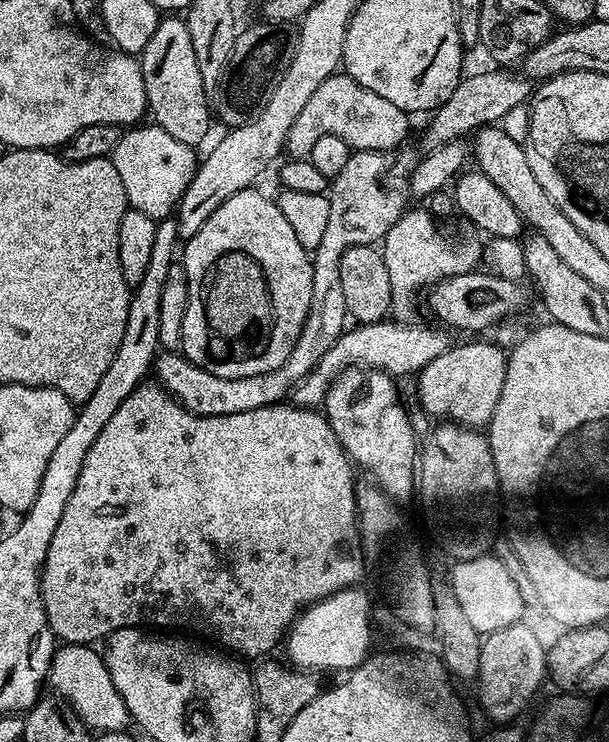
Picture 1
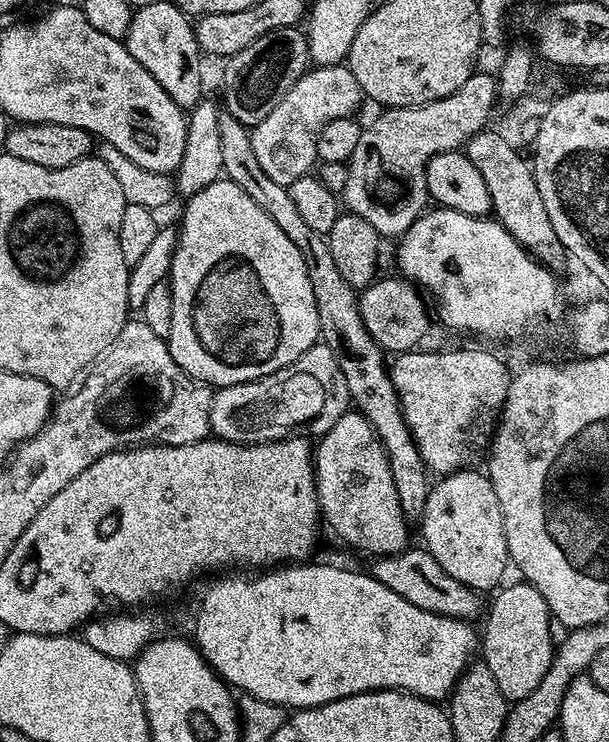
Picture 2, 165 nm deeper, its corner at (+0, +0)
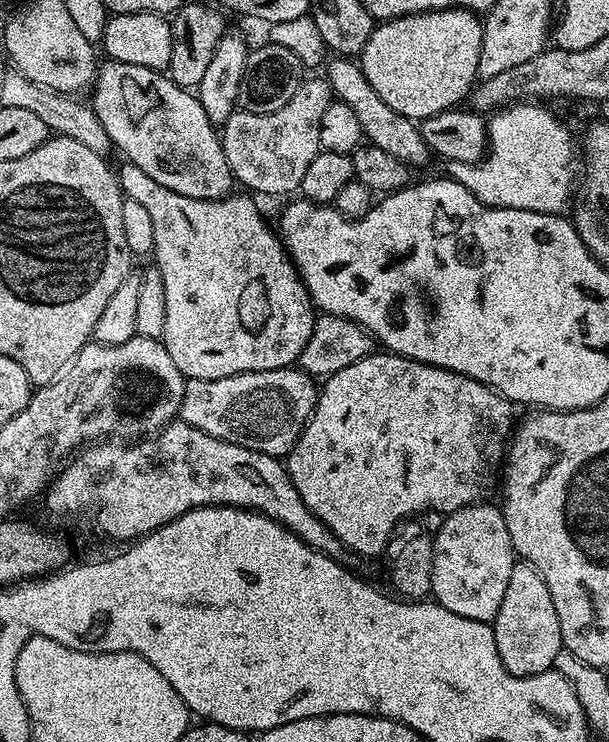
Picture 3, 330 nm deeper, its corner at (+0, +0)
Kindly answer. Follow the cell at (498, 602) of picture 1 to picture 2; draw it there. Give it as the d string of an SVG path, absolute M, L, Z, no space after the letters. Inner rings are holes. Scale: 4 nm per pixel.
M423 546L405 547L404 551L397 552L395 556L378 556L371 561L370 575L382 586L394 590L406 602L418 606L427 612L433 612L439 616L449 616L455 620L475 621L475 616L480 612L481 593L470 586L462 586L458 578L450 578L438 562L428 553L427 548Z

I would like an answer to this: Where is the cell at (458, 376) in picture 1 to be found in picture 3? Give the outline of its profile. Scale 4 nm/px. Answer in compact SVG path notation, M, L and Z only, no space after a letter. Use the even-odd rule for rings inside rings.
M387 350L373 351L372 355L338 370L338 374L327 377L323 381L316 398L316 408L309 416L304 429L296 440L296 445L290 449L286 457L286 467L302 502L312 513L330 530L349 552L360 556L377 556L383 553L392 537L396 525L415 517L416 512L424 512L433 508L439 514L457 512L459 508L466 508L470 504L482 504L489 499L492 491L497 491L498 481L502 476L502 469L506 464L506 453L514 435L514 420L512 424L514 405L511 400L495 392L490 386L478 382L474 378L466 378L457 372L451 372L438 366L430 366L426 362L411 360L405 356L396 356Z

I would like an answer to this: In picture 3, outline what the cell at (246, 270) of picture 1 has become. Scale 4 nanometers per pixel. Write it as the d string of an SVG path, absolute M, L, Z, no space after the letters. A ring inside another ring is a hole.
M127 162L121 163L121 168L118 168L118 179L120 182L120 191L127 194L131 199L142 202L142 206L146 206L147 212L150 214L150 218L154 221L154 246L152 252L156 260L154 260L155 267L160 269L162 274L162 282L164 283L164 289L166 290L166 330L162 337L162 343L164 349L170 354L170 358L174 358L174 366L178 366L178 370L188 380L213 380L214 378L226 378L227 376L233 376L234 374L242 374L243 372L261 372L262 370L278 370L279 368L291 368L299 361L302 354L302 346L306 346L306 342L310 342L310 334L314 330L314 322L318 315L317 309L314 307L312 299L308 296L308 291L304 285L303 280L300 278L299 272L292 264L292 260L288 256L288 252L284 248L284 244L280 241L279 235L274 231L270 225L264 221L264 216L260 213L260 208L251 200L253 197L248 196L236 196L237 194L229 194L218 200L199 200L198 198L186 198L182 194L174 194L174 190L166 190L166 186L158 186L158 182L154 182L154 178L150 178L146 174L146 170L138 170L138 166L129 164Z

